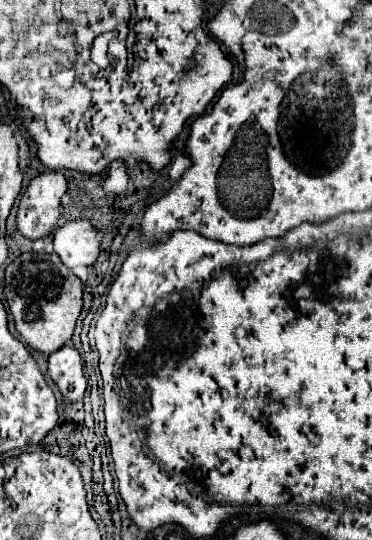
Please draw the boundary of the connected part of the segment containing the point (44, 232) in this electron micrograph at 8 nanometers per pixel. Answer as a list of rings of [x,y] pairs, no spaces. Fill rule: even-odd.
[[[43,172],[29,182],[17,210],[17,230],[39,240],[51,234],[61,216],[61,198],[67,192],[67,180],[61,172]]]

